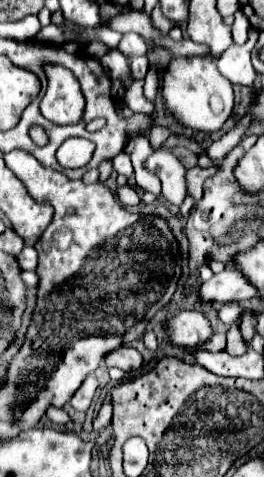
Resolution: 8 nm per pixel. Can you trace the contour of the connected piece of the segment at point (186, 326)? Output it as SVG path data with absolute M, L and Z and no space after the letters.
M182 311L168 321L172 345L198 347L212 337L212 325L200 311Z

